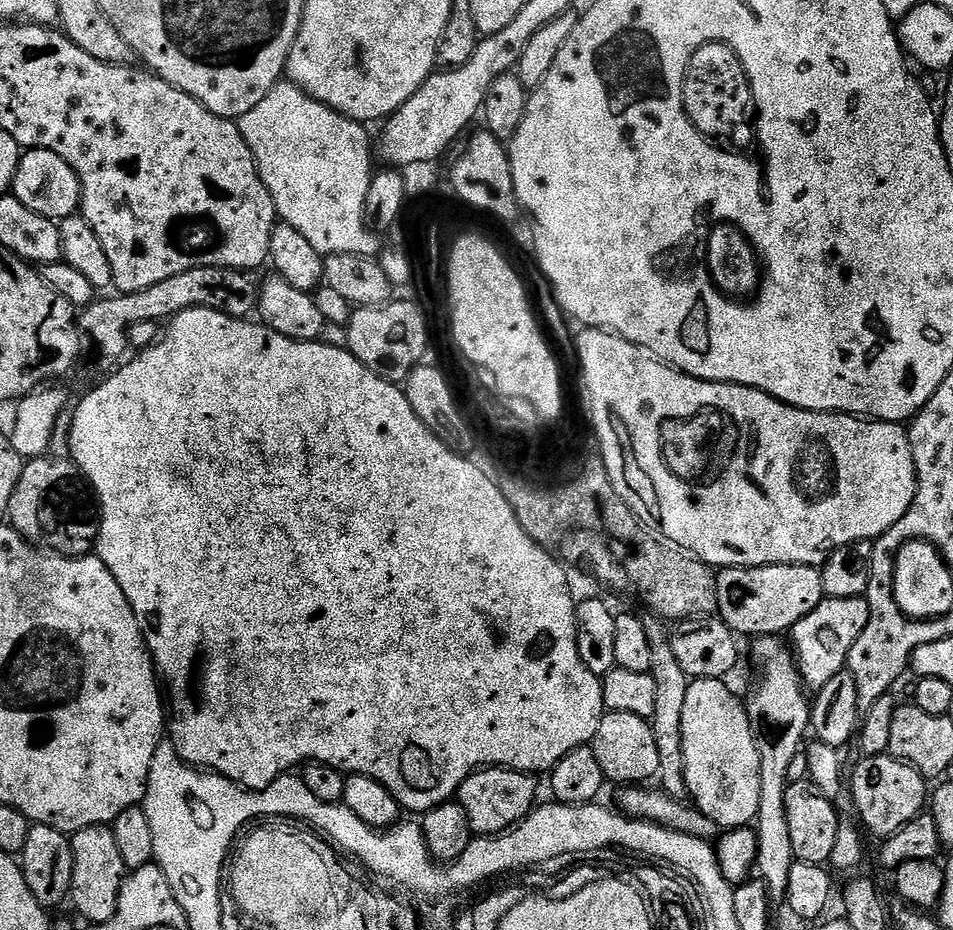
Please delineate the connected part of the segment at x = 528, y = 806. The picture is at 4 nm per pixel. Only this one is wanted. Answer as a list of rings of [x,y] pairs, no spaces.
[[[481,768],[462,782],[458,803],[466,814],[473,837],[498,836],[525,820],[537,807],[535,775],[509,768]]]

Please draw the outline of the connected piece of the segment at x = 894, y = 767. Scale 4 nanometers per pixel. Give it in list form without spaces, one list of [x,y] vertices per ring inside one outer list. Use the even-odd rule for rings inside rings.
[[[887,754],[866,756],[857,761],[852,778],[850,772],[850,800],[852,796],[852,804],[857,812],[855,815],[866,832],[868,827],[870,835],[877,838],[892,836],[925,811],[930,788],[929,785],[924,785],[927,784],[925,777],[918,770],[914,770],[914,766]]]

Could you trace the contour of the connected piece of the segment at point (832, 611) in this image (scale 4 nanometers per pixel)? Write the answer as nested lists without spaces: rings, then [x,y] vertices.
[[[829,596],[814,610],[810,610],[810,614],[806,614],[806,618],[802,618],[802,622],[794,625],[790,633],[790,644],[794,649],[794,659],[797,668],[800,669],[800,677],[809,689],[819,690],[822,686],[826,686],[826,682],[834,674],[845,671],[850,646],[854,646],[854,642],[858,642],[858,634],[862,634],[862,630],[866,630],[866,622],[870,622],[870,606],[864,596],[858,598],[834,598]]]

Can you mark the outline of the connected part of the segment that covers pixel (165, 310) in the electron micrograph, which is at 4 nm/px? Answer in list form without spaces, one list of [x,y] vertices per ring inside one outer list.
[[[194,266],[194,270],[182,270],[182,274],[174,274],[174,278],[165,278],[154,286],[146,286],[146,290],[96,299],[78,316],[78,327],[86,337],[87,351],[89,348],[96,355],[96,361],[85,366],[85,374],[104,378],[113,371],[114,366],[121,363],[120,355],[129,351],[128,328],[134,322],[160,324],[173,320],[191,308],[218,310],[218,314],[226,314],[236,320],[251,317],[260,303],[261,283],[261,273],[256,270],[230,266]]]

